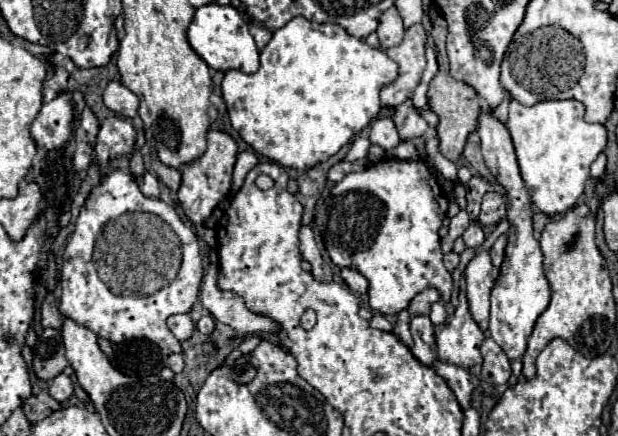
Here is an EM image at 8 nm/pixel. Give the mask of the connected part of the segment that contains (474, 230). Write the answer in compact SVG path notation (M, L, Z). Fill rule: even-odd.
M471 220L469 228L463 232L463 242L469 246L469 248L477 248L481 246L485 240L485 234L483 234L483 228L477 220Z

